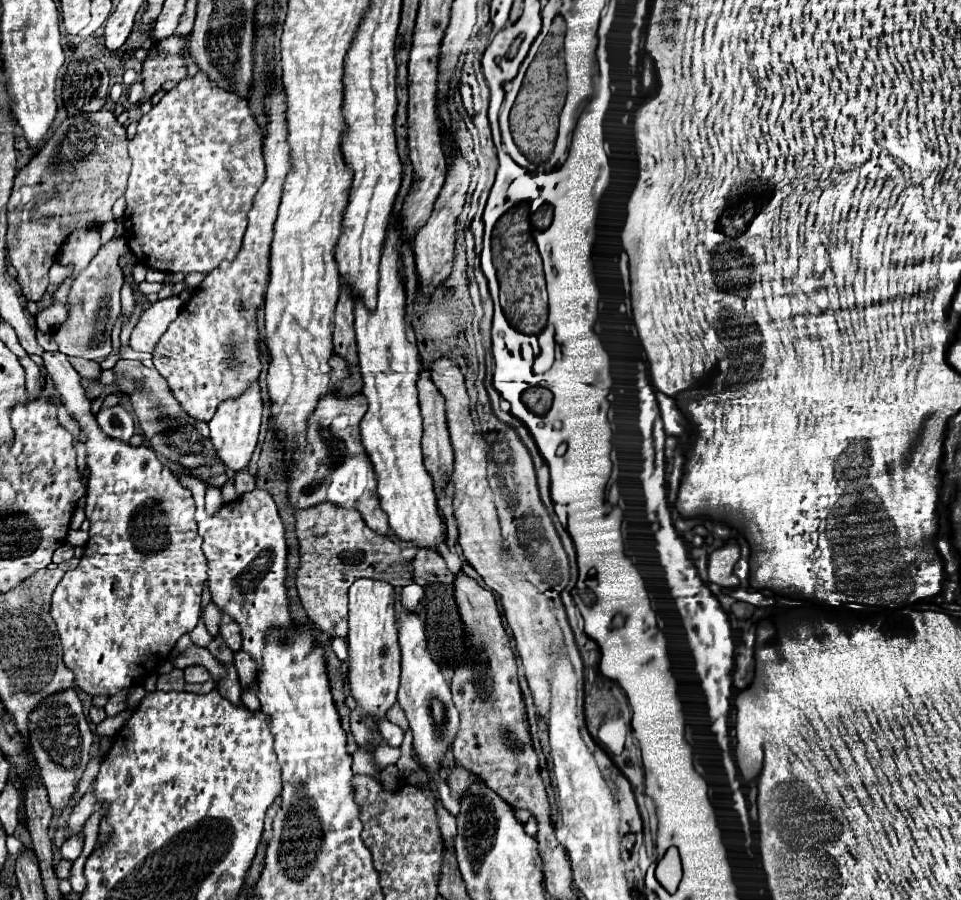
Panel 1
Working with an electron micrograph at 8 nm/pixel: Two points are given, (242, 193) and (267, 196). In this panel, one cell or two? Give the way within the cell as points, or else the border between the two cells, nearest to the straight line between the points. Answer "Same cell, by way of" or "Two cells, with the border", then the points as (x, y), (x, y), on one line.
Two cells, with the border (241, 248), (248, 226), (248, 215), (251, 211), (255, 194), (265, 181), (266, 166), (262, 153), (263, 141)

